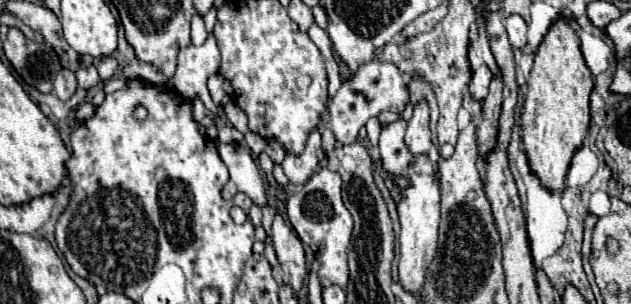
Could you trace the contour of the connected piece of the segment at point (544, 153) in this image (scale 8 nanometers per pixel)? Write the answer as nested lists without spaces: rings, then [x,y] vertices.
[[[558,17],[534,53],[534,65],[528,79],[528,93],[522,109],[522,139],[532,171],[550,191],[564,191],[564,175],[572,151],[580,147],[590,127],[588,97],[594,89],[592,73],[580,51],[580,37],[572,21]]]

